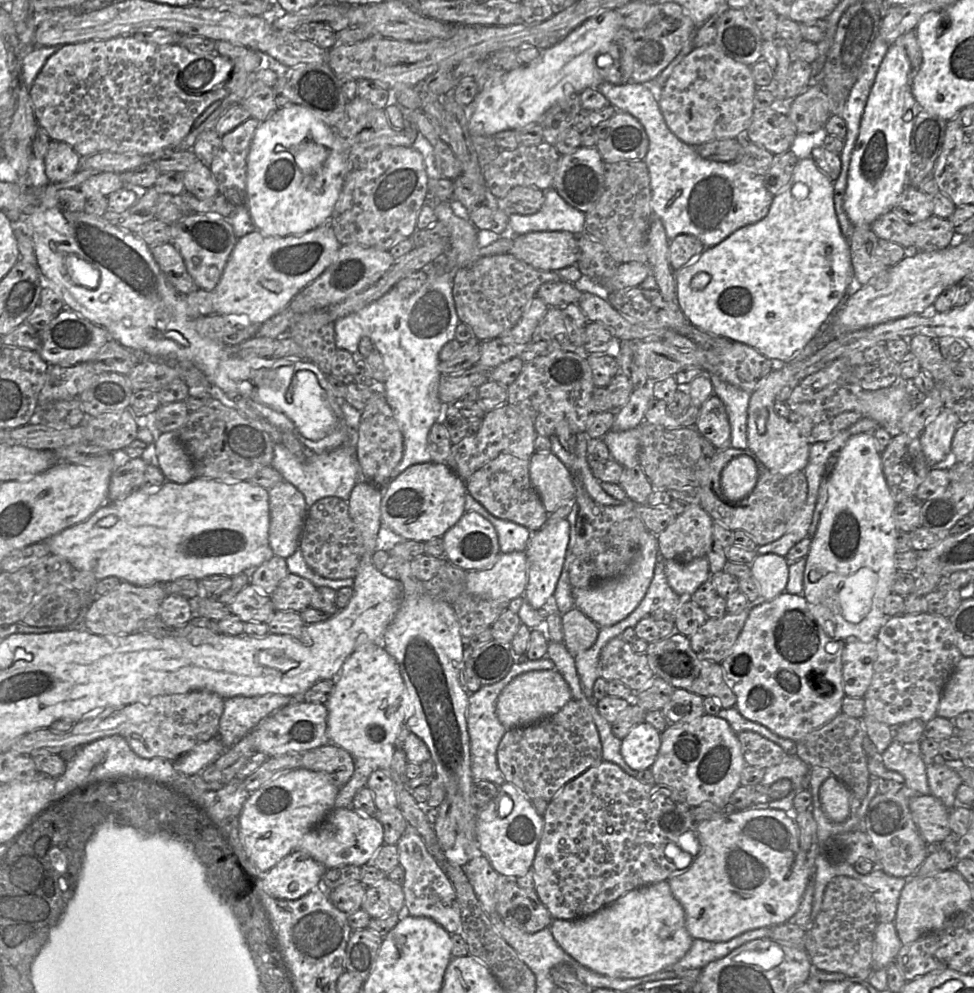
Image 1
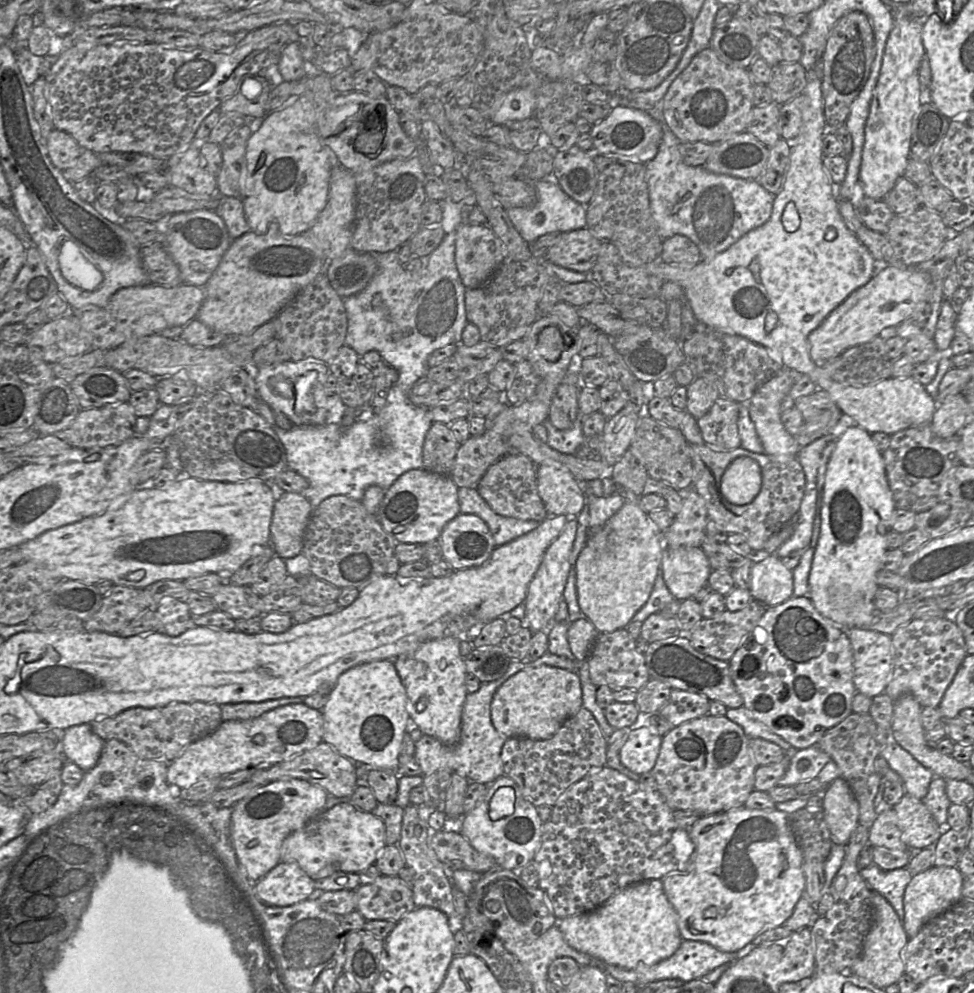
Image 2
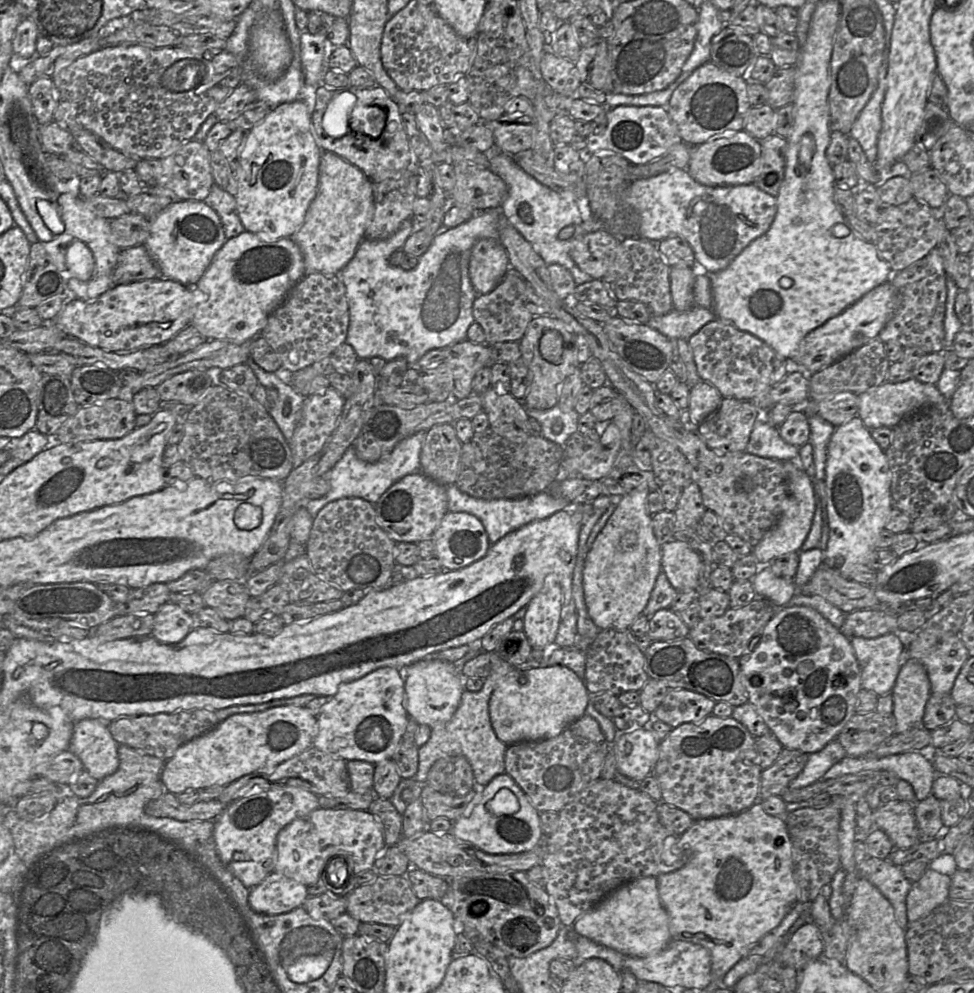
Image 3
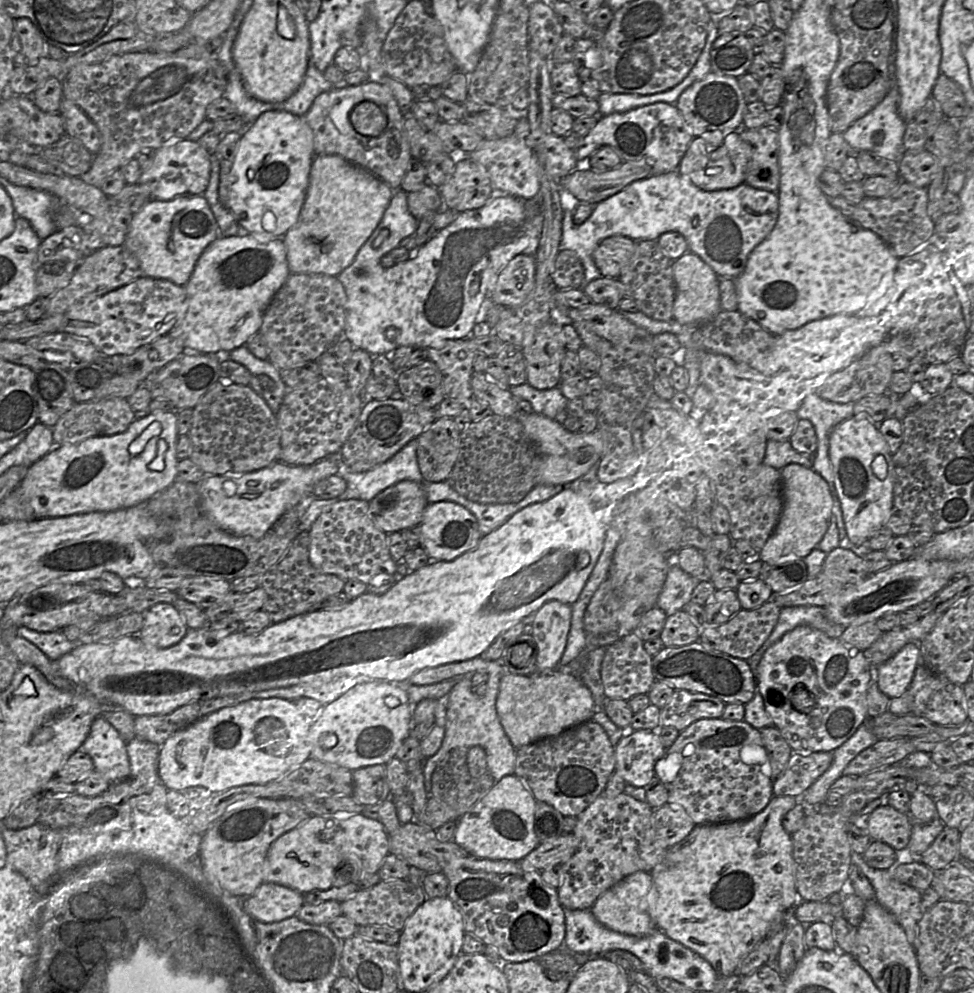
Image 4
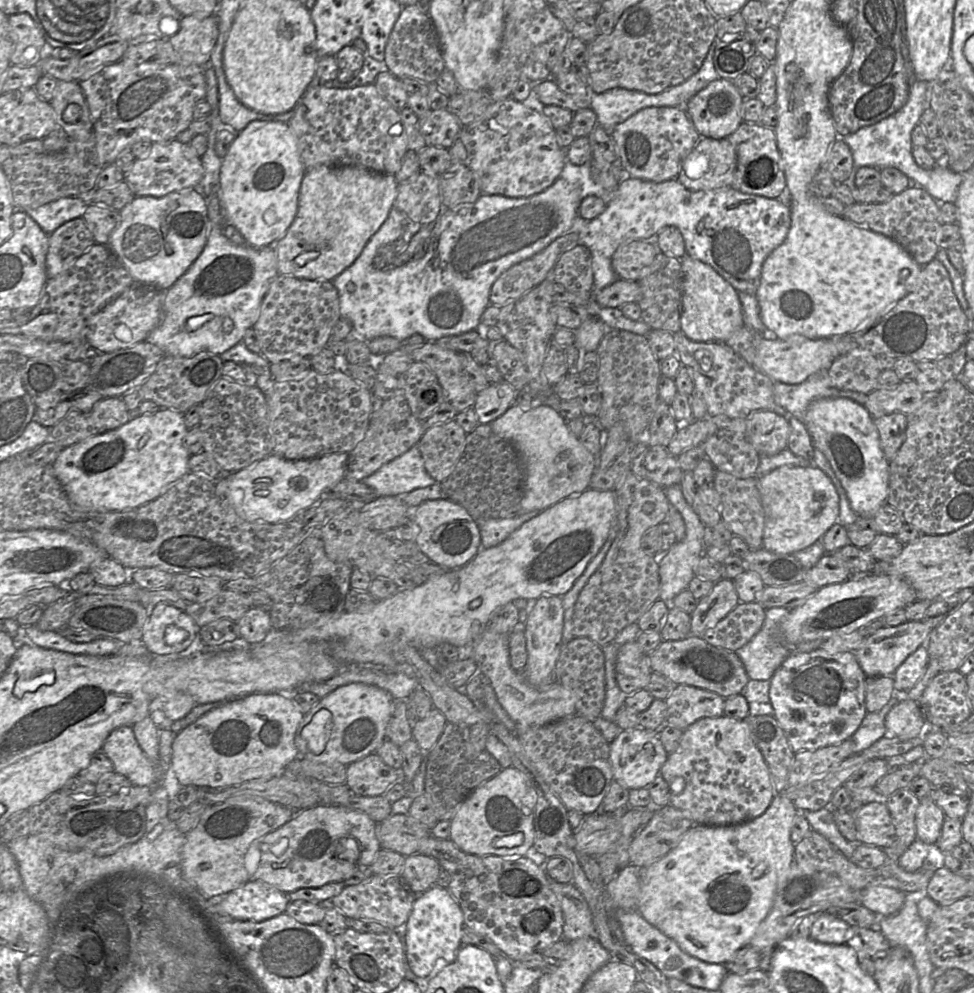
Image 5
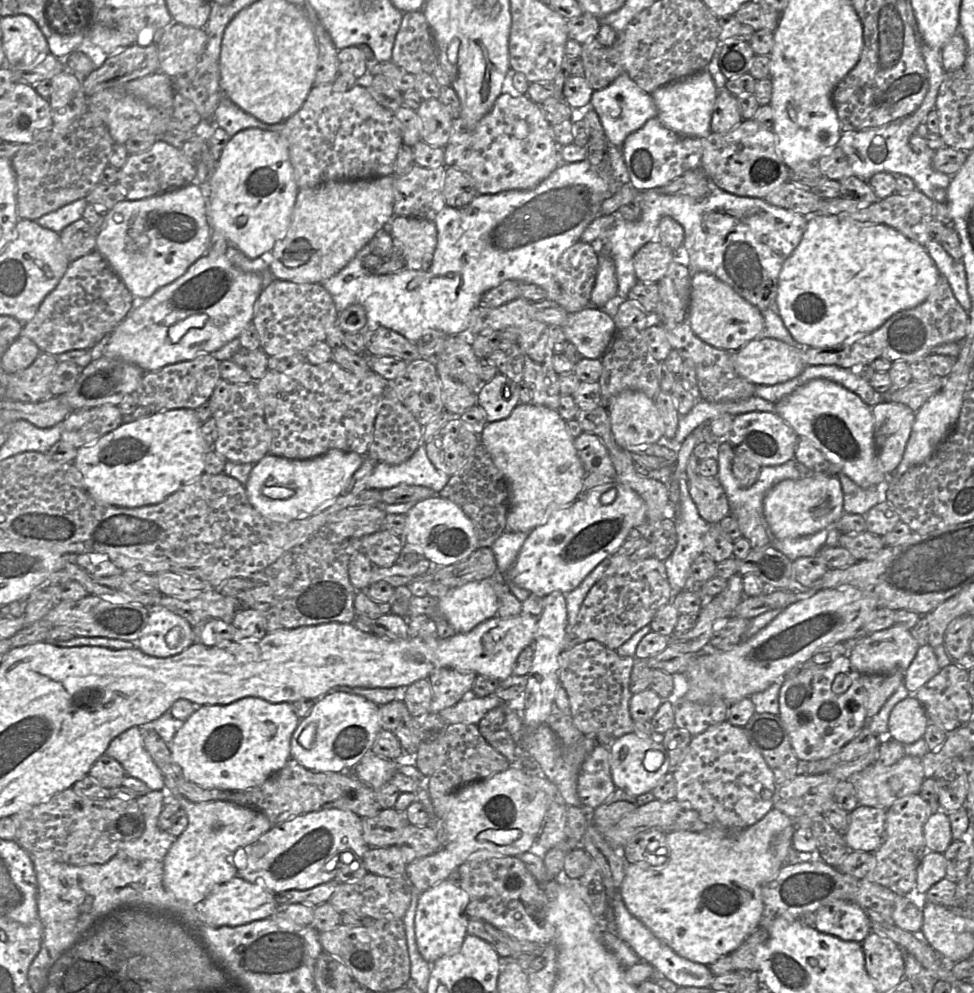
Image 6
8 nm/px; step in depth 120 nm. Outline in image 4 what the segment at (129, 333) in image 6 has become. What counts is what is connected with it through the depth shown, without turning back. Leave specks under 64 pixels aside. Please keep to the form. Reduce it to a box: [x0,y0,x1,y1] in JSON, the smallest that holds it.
[168,234,291,355]

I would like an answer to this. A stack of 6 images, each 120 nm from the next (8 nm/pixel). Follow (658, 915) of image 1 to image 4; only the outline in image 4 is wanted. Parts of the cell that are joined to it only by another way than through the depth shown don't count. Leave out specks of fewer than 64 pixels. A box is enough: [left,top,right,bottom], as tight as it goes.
[590,871,657,936]

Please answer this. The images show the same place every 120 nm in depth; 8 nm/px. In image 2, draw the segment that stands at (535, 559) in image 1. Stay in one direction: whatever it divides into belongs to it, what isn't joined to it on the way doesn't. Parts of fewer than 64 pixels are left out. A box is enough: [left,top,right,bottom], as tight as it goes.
[524,519,577,632]

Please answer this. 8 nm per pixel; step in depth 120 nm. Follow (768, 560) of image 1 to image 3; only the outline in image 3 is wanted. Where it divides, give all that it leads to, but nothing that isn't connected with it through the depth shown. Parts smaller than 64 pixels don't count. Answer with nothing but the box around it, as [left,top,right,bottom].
[752,565,797,608]

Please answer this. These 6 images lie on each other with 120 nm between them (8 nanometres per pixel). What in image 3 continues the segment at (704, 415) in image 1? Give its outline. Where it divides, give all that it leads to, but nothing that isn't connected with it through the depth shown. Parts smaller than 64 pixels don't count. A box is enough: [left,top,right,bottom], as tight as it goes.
[698,398,758,453]

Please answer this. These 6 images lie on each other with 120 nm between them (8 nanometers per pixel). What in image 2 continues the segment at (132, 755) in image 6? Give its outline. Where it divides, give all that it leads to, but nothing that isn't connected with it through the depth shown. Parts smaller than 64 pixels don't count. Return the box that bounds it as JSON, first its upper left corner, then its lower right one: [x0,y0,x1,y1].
[60,724,105,772]

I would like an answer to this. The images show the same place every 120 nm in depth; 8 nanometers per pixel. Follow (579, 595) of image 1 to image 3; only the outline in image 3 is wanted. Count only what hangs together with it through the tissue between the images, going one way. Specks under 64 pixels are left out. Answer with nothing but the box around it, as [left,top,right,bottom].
[583,488,662,630]

